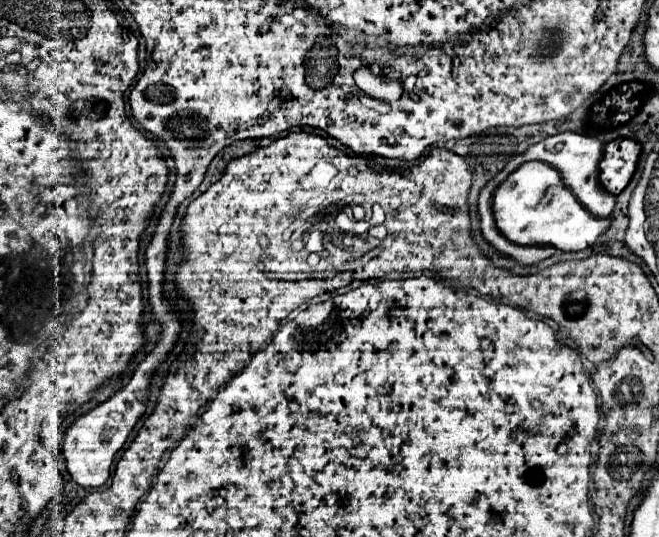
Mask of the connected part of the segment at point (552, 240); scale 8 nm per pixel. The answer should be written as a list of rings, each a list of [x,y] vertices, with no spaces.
[[[527,161],[519,169],[515,169],[503,183],[497,187],[493,195],[493,211],[495,211],[495,221],[497,229],[513,243],[519,245],[553,245],[561,251],[581,251],[585,247],[591,247],[611,225],[611,217],[595,217],[591,215],[579,199],[573,195],[569,187],[565,187],[561,173],[551,167],[549,163],[543,161]]]

